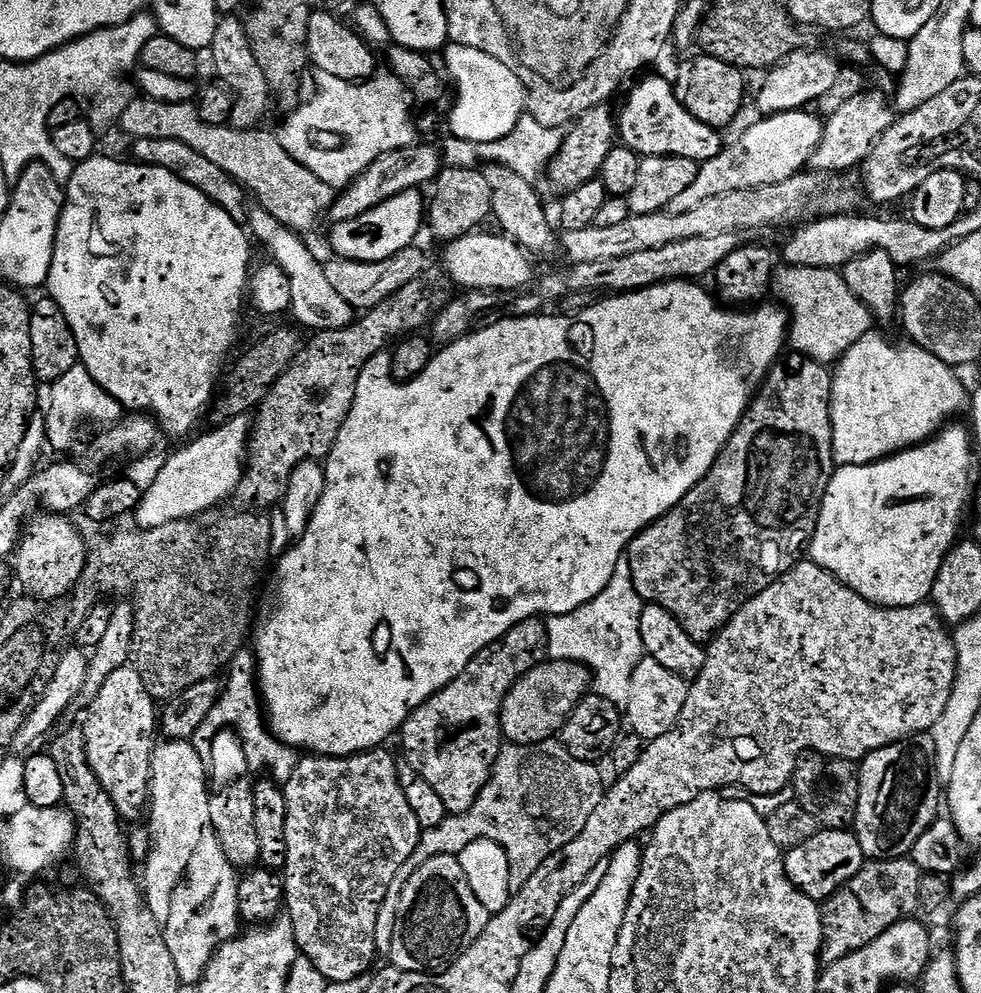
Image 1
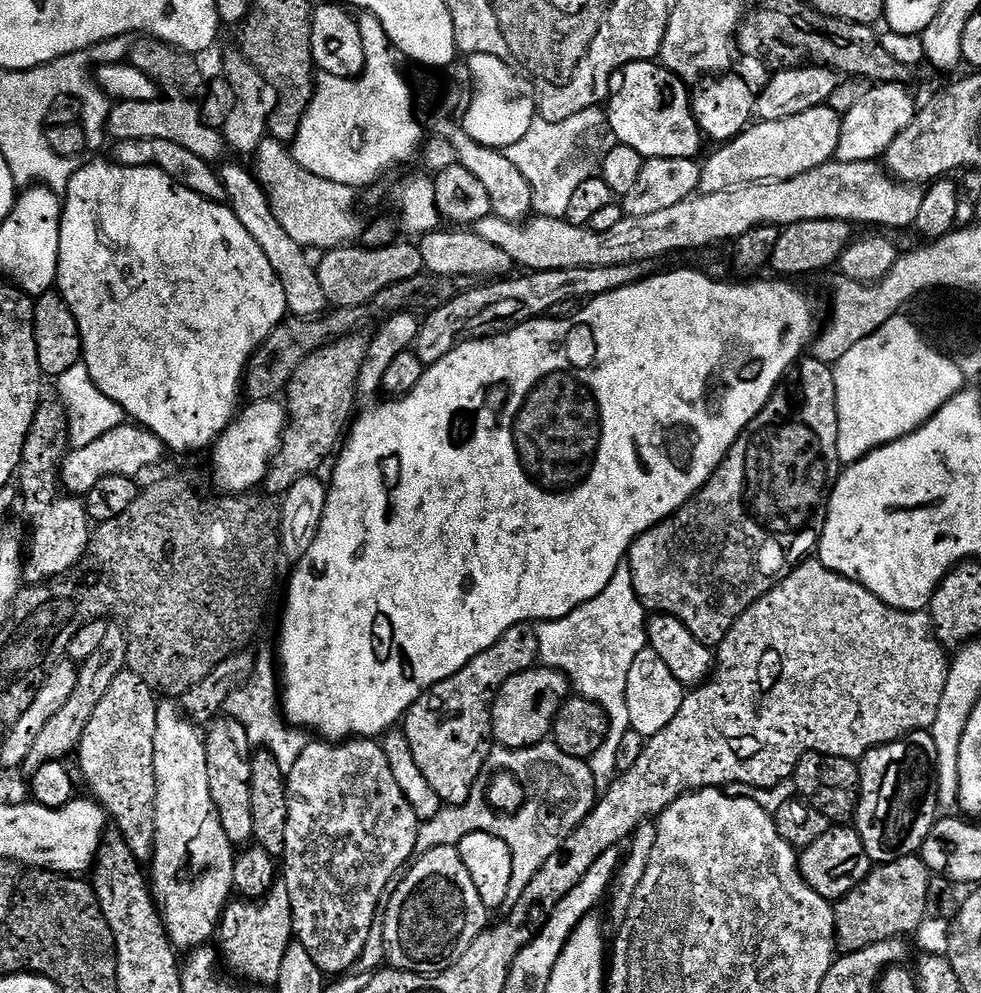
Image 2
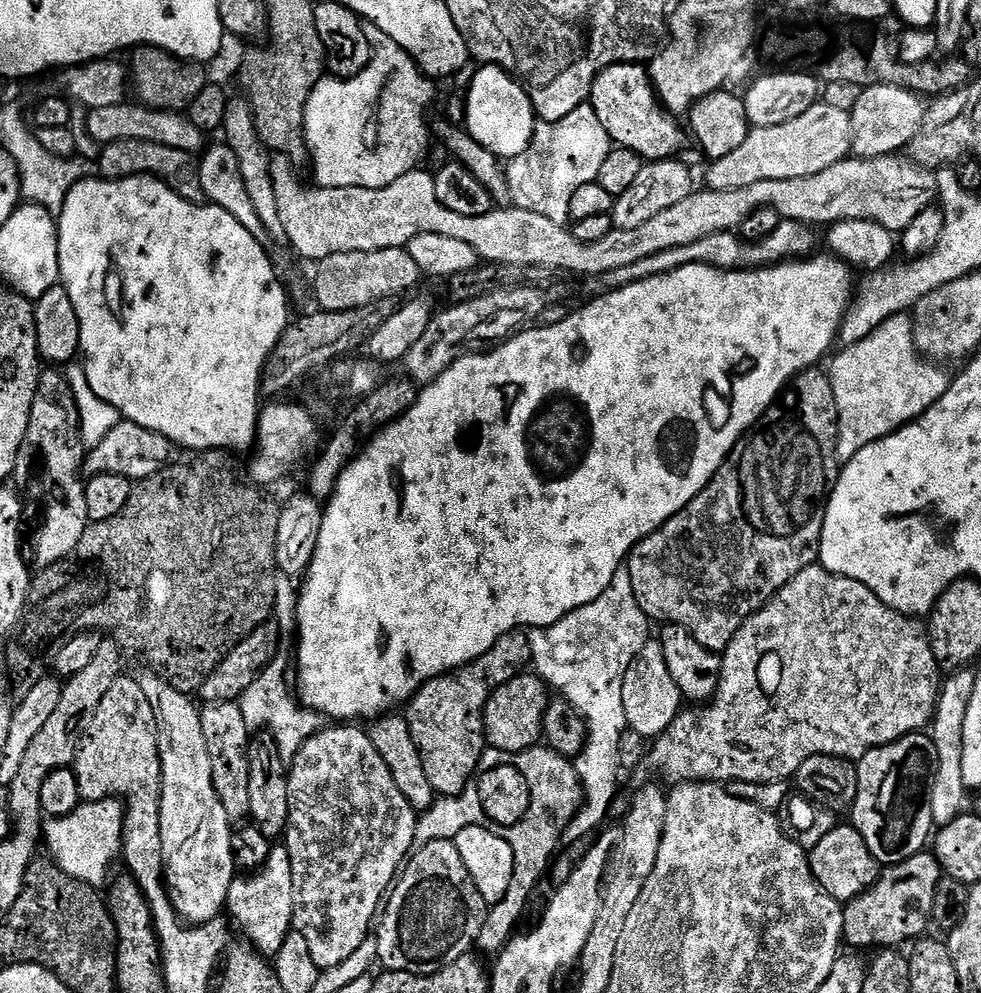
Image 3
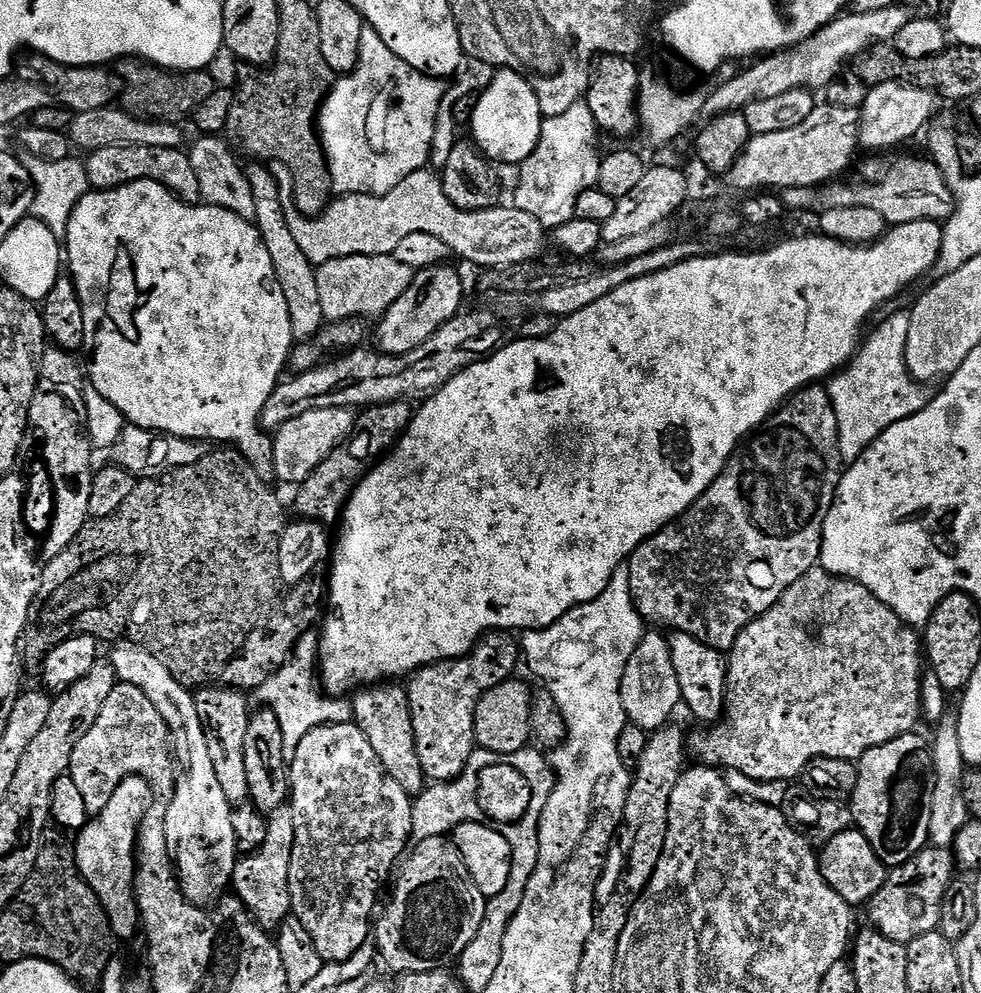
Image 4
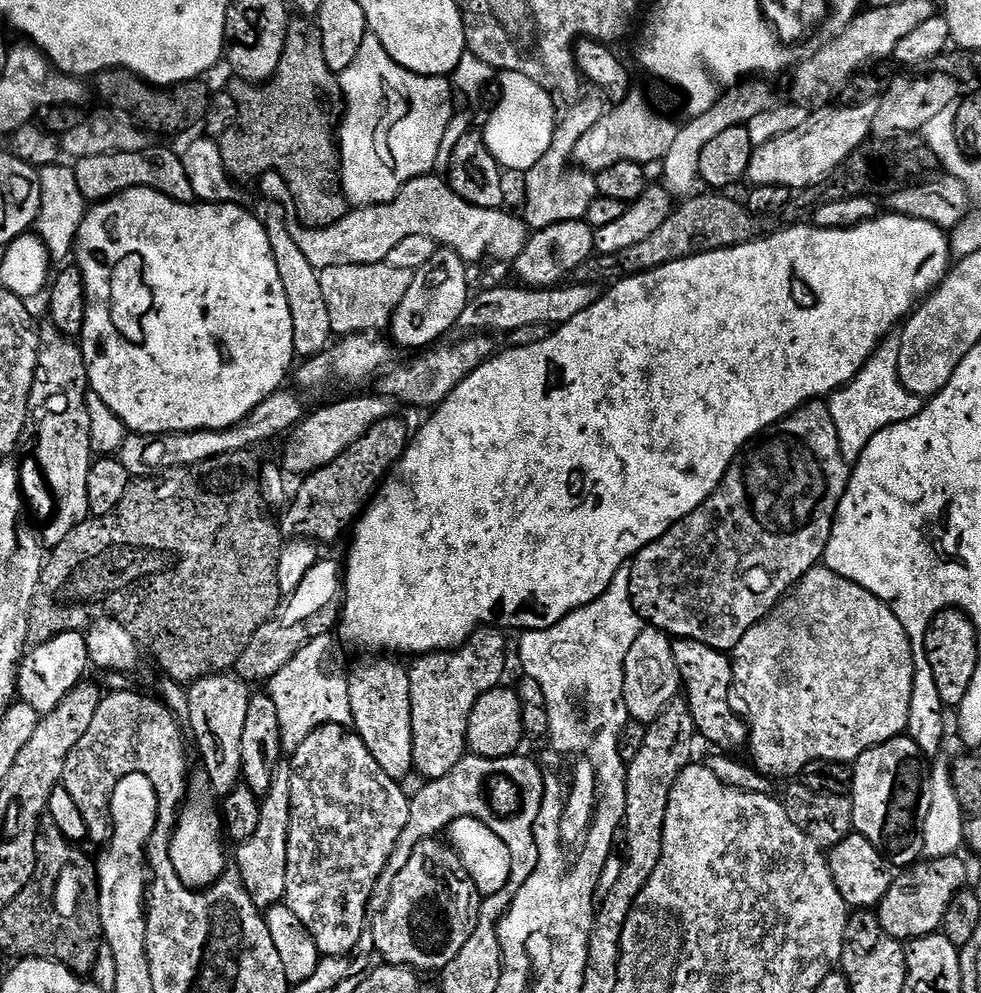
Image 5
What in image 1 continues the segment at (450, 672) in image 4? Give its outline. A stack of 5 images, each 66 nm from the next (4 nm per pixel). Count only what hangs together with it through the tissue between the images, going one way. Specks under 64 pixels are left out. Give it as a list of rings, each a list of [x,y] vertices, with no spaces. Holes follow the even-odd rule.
[[[540,618],[524,620],[482,649],[458,678],[418,706],[404,723],[406,762],[434,786],[442,802],[446,802],[448,813],[465,812],[478,802],[502,747],[502,702],[520,677],[548,659],[547,623]]]

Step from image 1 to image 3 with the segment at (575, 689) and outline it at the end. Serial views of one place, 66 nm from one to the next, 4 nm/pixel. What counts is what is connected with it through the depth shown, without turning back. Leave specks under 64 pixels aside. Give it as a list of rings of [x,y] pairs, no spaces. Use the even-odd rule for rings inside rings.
[[[521,674],[510,678],[492,691],[484,707],[484,739],[487,747],[503,752],[525,752],[541,743],[544,715],[548,709],[550,689],[539,676]]]

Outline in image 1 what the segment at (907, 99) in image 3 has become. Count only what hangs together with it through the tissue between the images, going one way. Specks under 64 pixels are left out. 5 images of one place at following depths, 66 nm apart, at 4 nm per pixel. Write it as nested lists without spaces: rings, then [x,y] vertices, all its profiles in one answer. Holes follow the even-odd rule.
[[[866,90],[858,98],[850,98],[842,110],[827,117],[824,137],[818,150],[812,156],[811,167],[817,172],[833,174],[847,173],[847,168],[863,165],[864,161],[876,148],[876,144],[886,134],[894,119],[894,104],[880,92]],[[893,112],[893,113],[892,113]]]

